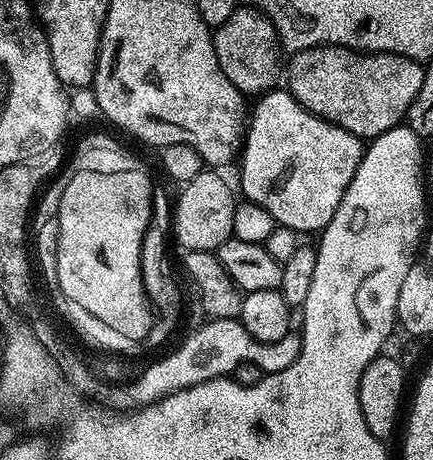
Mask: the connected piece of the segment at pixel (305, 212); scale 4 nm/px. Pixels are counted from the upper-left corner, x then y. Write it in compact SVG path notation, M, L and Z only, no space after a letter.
M279 91L262 93L255 109L250 109L238 161L239 184L250 203L273 214L276 225L300 234L319 234L353 182L365 144L360 137L302 108L290 91Z

